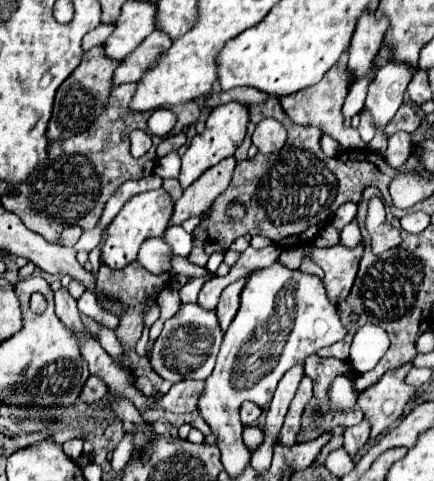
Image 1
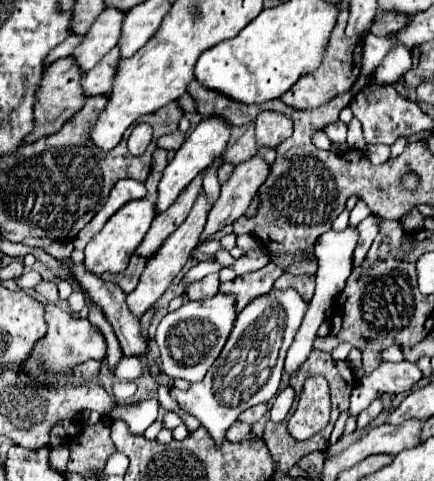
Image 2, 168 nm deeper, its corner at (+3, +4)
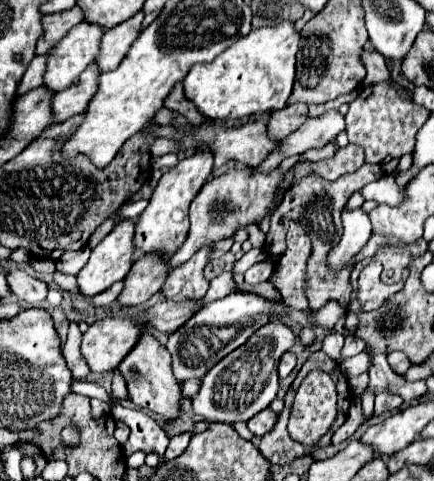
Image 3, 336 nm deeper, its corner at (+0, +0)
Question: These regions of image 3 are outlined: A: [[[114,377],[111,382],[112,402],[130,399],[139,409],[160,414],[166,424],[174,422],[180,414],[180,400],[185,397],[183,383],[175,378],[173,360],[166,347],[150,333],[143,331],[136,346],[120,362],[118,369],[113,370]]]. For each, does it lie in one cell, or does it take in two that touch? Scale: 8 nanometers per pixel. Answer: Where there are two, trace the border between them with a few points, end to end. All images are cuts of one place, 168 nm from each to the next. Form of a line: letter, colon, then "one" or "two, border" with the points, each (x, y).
A: two, border (117, 369), (125, 382), (129, 397)

